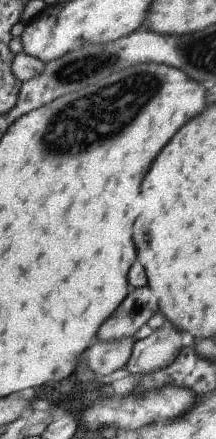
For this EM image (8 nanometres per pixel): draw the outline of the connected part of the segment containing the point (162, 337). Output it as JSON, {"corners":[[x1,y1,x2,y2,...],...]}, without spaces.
{"corners":[[160,326,150,336,135,340,124,368,128,374,150,374,168,367,182,347,180,331,174,326]]}

